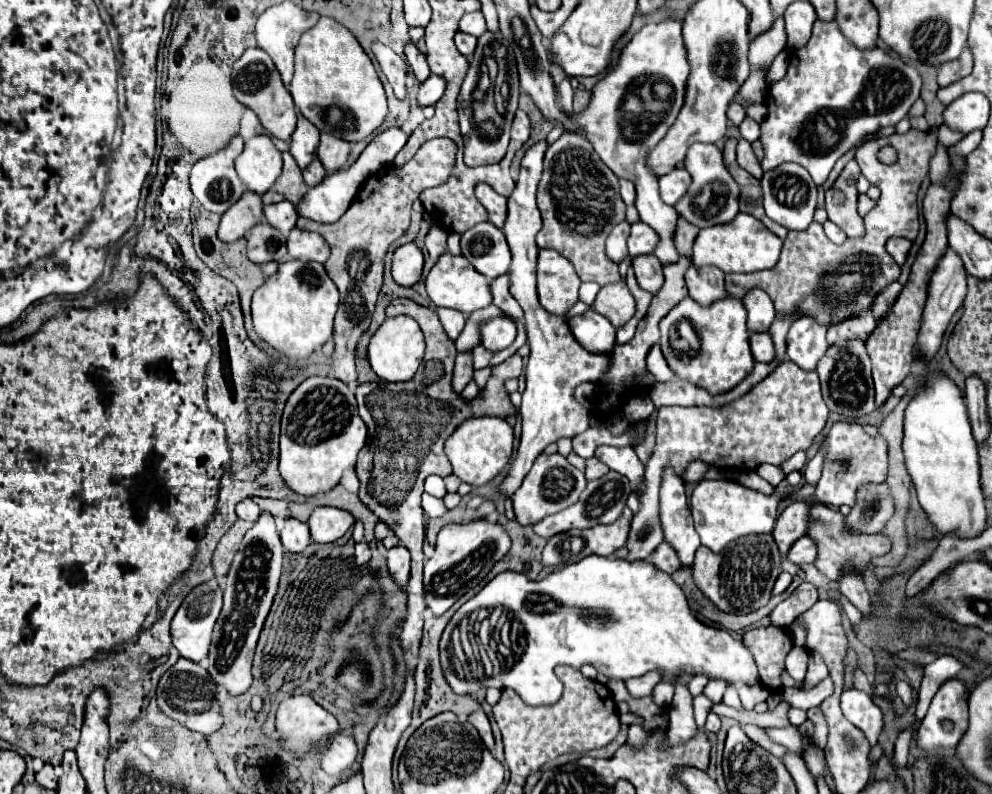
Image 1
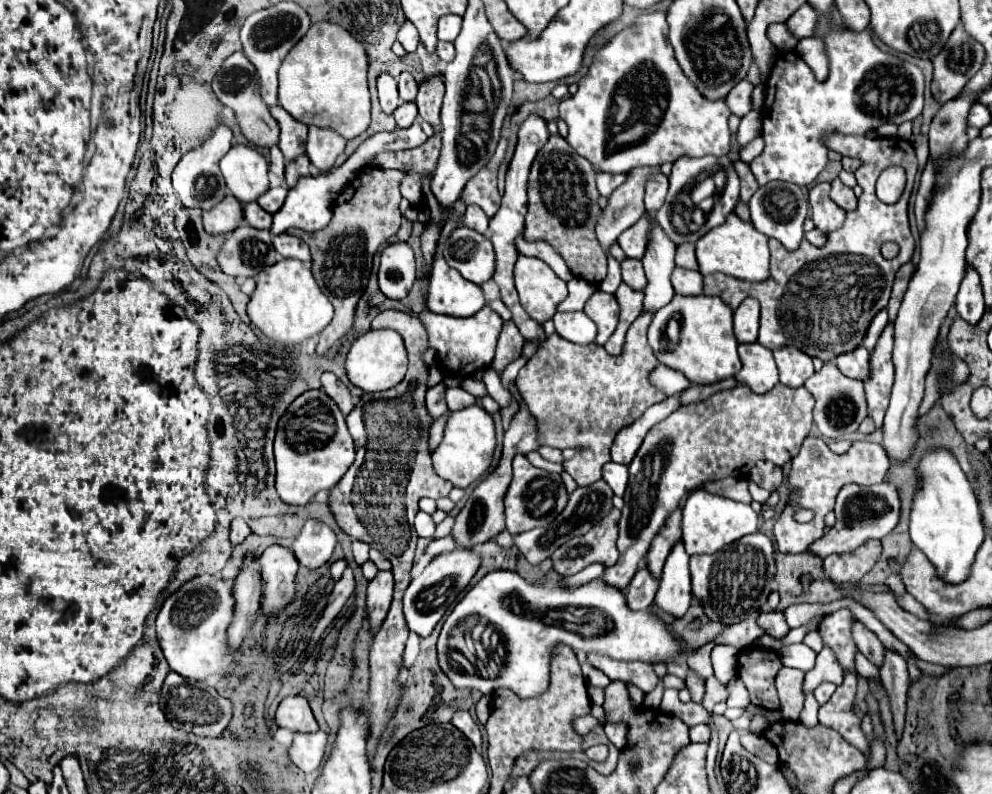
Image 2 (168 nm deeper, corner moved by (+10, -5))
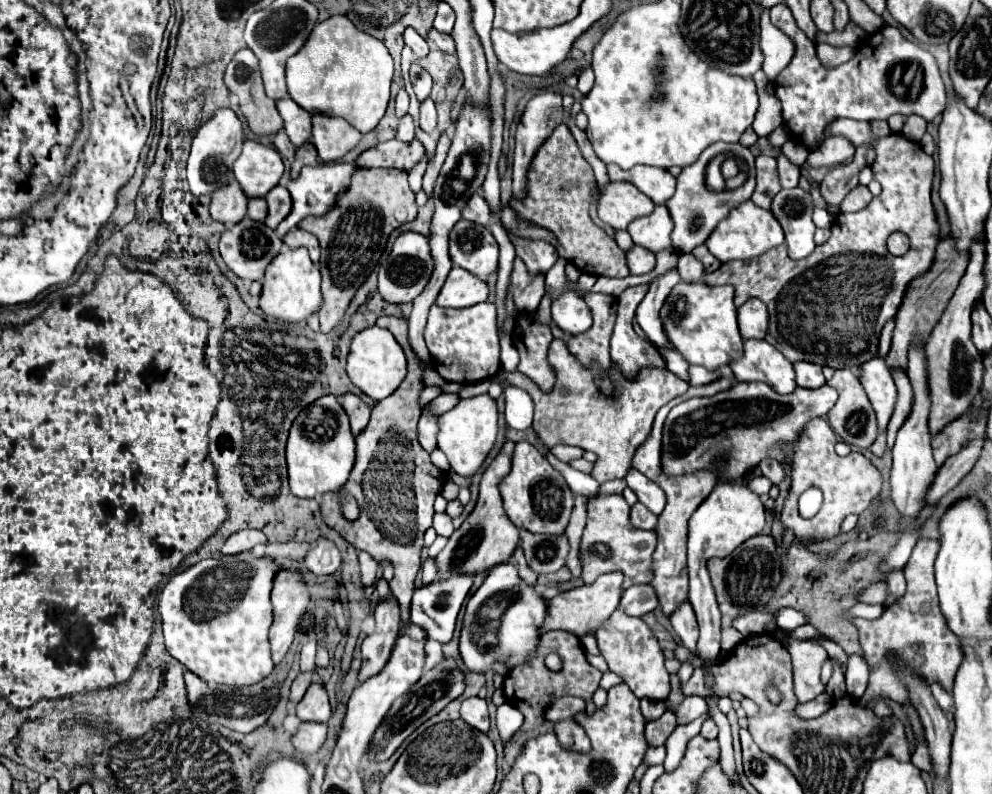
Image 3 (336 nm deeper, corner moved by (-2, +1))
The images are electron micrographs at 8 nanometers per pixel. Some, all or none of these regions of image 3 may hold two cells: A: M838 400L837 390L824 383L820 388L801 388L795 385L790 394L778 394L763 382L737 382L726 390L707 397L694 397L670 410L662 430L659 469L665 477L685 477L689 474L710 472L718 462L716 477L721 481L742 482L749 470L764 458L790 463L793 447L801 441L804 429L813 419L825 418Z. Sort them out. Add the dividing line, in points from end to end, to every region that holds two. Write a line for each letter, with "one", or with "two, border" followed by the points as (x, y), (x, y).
A: one

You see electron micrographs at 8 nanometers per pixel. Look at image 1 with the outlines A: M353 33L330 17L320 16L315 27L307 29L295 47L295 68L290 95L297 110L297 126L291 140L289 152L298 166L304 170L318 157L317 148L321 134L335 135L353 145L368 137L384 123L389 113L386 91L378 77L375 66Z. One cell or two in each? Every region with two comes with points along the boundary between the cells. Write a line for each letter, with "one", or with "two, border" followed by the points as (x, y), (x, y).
A: two, border (297, 112), (301, 113), (321, 133)

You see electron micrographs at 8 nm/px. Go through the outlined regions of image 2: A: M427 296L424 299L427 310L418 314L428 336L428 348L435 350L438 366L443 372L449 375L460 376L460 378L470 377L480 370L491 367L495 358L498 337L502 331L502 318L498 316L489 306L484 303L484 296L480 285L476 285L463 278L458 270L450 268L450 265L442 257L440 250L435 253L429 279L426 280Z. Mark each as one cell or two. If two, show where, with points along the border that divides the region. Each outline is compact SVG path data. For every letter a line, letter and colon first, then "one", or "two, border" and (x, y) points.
A: two, border (484, 304), (478, 311), (467, 316), (448, 315), (427, 310)

